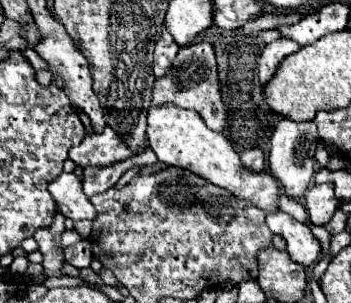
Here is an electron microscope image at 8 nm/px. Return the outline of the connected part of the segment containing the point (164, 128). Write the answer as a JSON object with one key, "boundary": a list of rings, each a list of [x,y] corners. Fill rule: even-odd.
{"boundary":[[[177,106],[149,108],[147,142],[149,142],[149,148],[157,154],[157,158],[165,162],[167,166],[191,170],[193,174],[209,180],[211,184],[229,190],[235,198],[247,200],[249,204],[265,212],[279,210],[281,186],[277,178],[271,176],[269,172],[251,172],[245,166],[241,166],[243,162],[239,154],[235,152],[233,144],[223,134],[209,130],[197,112],[183,110]]]}

